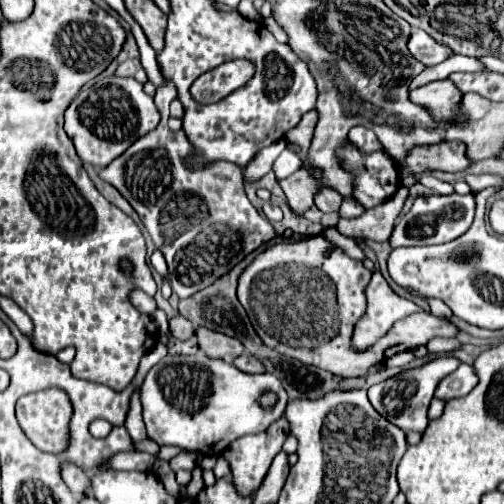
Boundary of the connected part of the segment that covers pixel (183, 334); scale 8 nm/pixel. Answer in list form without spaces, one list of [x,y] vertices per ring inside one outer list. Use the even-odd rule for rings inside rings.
[[[175,316],[175,318],[169,320],[169,332],[171,332],[171,336],[177,338],[177,340],[187,340],[187,338],[193,336],[195,328],[193,328],[193,324],[191,324],[187,318]]]

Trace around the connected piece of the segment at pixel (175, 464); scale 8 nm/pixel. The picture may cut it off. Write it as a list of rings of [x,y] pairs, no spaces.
[[[179,454],[169,464],[171,464],[171,470],[177,472],[177,470],[191,470],[199,462],[201,462],[201,458],[197,454]]]

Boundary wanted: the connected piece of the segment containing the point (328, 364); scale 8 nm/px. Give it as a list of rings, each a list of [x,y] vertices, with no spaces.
[[[321,234],[293,244],[279,242],[255,256],[255,260],[241,272],[237,298],[267,346],[305,364],[349,378],[363,376],[369,366],[387,360],[397,352],[425,346],[435,336],[453,338],[457,334],[457,328],[449,320],[429,312],[415,312],[395,322],[371,348],[357,352],[351,346],[353,328],[365,314],[363,290],[371,278],[371,270],[359,260],[349,258],[337,246],[333,246],[331,256],[325,256],[323,252],[327,246],[329,242]]]

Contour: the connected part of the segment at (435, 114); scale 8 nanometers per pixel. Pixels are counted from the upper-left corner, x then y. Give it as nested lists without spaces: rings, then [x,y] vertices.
[[[437,80],[429,82],[421,88],[409,92],[409,100],[421,108],[425,108],[433,120],[459,124],[461,114],[461,98],[463,94],[453,86],[451,80]]]

